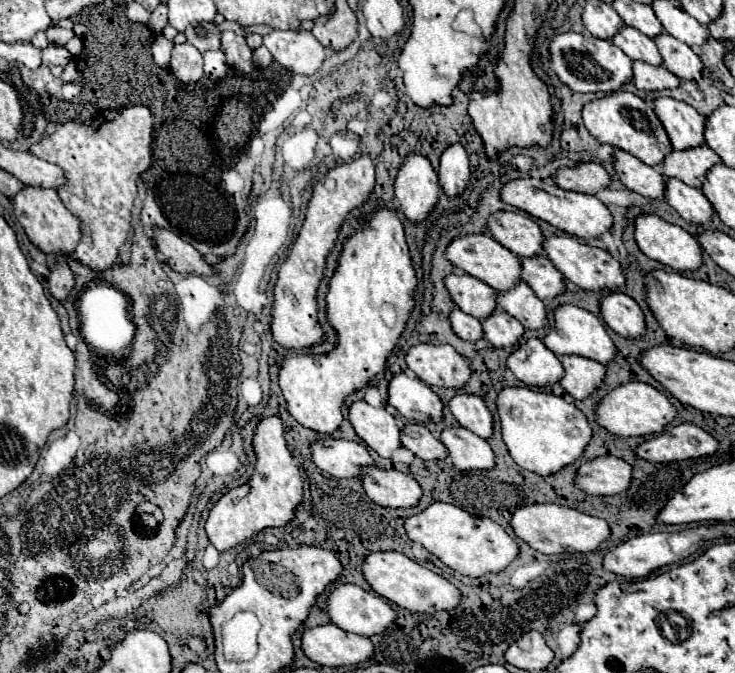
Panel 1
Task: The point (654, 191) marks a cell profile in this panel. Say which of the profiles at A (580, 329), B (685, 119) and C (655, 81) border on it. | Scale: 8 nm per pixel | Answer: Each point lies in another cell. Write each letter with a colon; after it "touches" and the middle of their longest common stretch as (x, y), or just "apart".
A: apart
B: apart
C: apart

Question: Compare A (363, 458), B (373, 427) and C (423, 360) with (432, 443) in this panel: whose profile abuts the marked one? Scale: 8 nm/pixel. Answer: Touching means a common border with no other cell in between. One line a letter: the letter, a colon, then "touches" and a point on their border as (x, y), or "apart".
A: apart
B: touches (399, 438)
C: apart

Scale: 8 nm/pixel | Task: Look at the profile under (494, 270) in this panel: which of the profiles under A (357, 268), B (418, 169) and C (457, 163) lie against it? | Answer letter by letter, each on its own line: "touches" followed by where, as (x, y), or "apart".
A: apart
B: apart
C: apart

